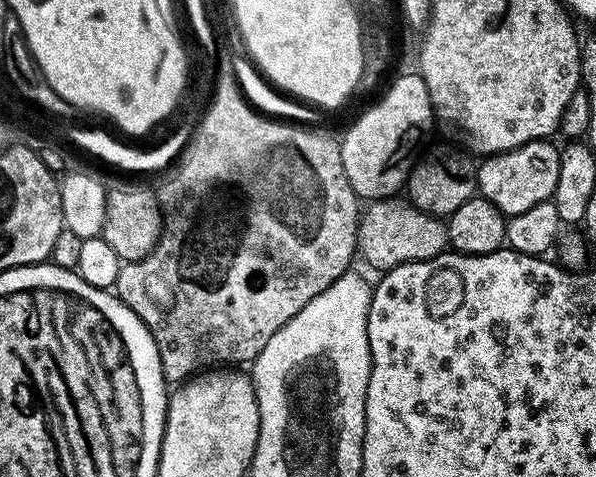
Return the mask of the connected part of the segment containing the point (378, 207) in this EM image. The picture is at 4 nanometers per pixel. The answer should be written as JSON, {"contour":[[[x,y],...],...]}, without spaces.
{"contour":[[[374,200],[365,207],[358,224],[358,247],[361,257],[366,257],[370,266],[375,266],[378,272],[385,272],[394,266],[405,262],[423,262],[429,258],[435,258],[447,249],[446,223],[441,218],[435,218],[433,214],[425,214],[424,211],[410,205],[409,201],[401,200]]]}

